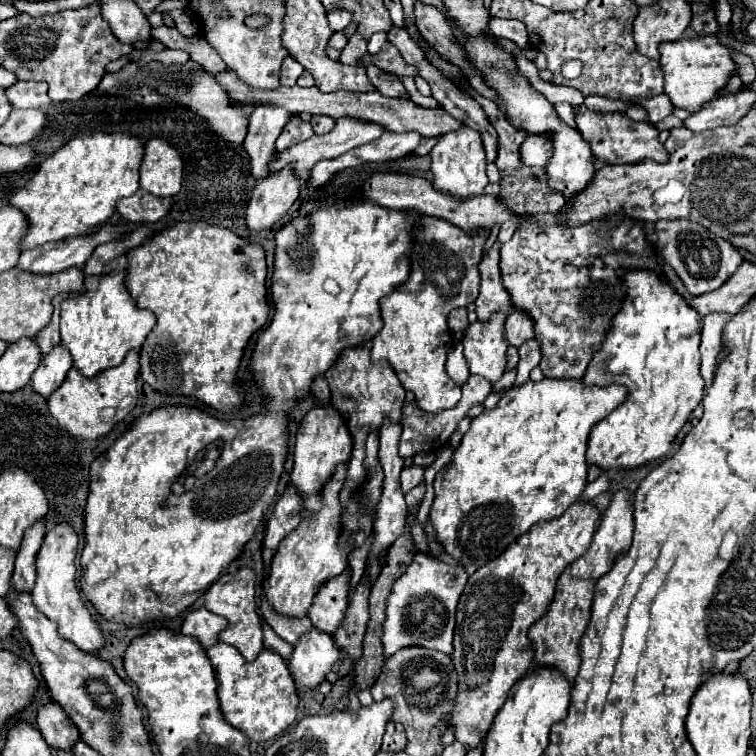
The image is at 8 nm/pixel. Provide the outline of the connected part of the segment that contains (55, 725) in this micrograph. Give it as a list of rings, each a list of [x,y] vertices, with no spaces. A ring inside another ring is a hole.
[[[47,703],[37,711],[37,729],[49,747],[61,751],[73,751],[79,741],[77,727],[67,719],[65,711],[57,703]]]

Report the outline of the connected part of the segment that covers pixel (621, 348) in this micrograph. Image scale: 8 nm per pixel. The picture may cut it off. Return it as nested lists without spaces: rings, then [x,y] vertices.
[[[621,269],[619,277],[625,281],[627,295],[619,313],[611,319],[611,327],[599,351],[593,353],[591,363],[583,375],[585,385],[623,385],[627,387],[627,399],[613,413],[601,419],[589,437],[587,463],[595,463],[601,469],[629,469],[665,457],[671,451],[675,435],[681,431],[691,411],[703,397],[703,377],[699,375],[699,339],[701,317],[699,313],[673,289],[673,285],[653,269]]]

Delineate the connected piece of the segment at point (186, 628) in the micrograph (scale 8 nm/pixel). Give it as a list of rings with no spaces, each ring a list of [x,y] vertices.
[[[201,607],[201,609],[193,609],[187,613],[181,633],[197,637],[199,643],[205,649],[209,649],[213,643],[217,643],[217,633],[223,629],[225,629],[225,619],[221,619],[219,615],[213,615],[205,607]]]

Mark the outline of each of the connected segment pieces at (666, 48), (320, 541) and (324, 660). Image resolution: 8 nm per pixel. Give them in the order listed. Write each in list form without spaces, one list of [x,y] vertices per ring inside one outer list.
[[[703,35],[695,39],[679,39],[675,43],[661,43],[661,71],[665,75],[665,93],[675,107],[697,113],[705,103],[719,97],[719,91],[725,87],[727,79],[737,75],[739,65],[733,59],[735,49],[723,45],[717,35]]]
[[[345,467],[337,469],[337,475],[333,475],[333,481],[327,483],[325,489],[325,507],[317,513],[317,519],[305,527],[305,523],[299,523],[295,531],[291,531],[283,543],[279,545],[269,573],[269,589],[267,589],[267,601],[273,607],[275,613],[303,619],[307,617],[307,609],[313,603],[313,597],[317,595],[319,587],[325,585],[329,579],[337,577],[347,567],[347,551],[339,547],[339,527],[341,527],[341,503],[339,503],[339,491],[341,483],[345,479]]]
[[[311,629],[305,633],[289,659],[289,671],[295,679],[297,691],[313,691],[323,681],[325,675],[331,671],[333,663],[339,659],[339,647],[333,635],[325,635],[323,631]]]

